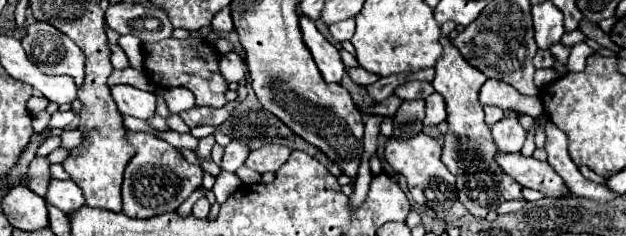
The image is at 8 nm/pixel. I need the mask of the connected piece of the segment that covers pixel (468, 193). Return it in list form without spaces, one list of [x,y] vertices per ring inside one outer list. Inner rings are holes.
[[[441,36],[441,46],[443,54],[435,66],[437,74],[433,80],[435,92],[443,94],[445,106],[447,106],[447,134],[445,134],[445,144],[443,144],[443,154],[441,160],[449,168],[449,172],[455,176],[455,186],[457,186],[457,200],[477,218],[485,218],[487,212],[497,210],[499,204],[507,200],[519,200],[523,198],[521,194],[521,184],[513,182],[495,162],[495,154],[499,152],[493,138],[491,130],[483,120],[483,106],[479,104],[479,88],[487,80],[485,74],[475,70],[465,58],[457,52],[457,48],[451,44],[447,36]]]

